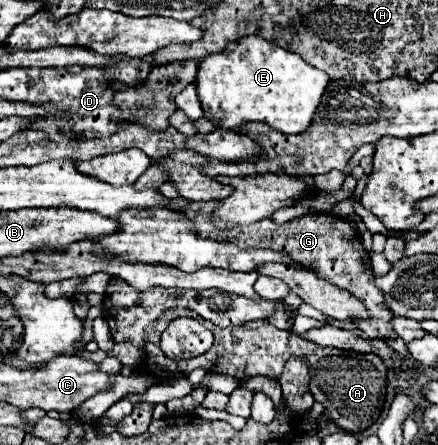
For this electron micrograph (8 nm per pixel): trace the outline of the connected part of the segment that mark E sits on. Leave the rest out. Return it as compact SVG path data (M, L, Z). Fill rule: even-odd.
M248 35L200 61L196 89L206 117L222 129L234 131L244 123L260 121L290 135L302 133L310 125L328 81L324 71L308 65L300 55L262 37Z

